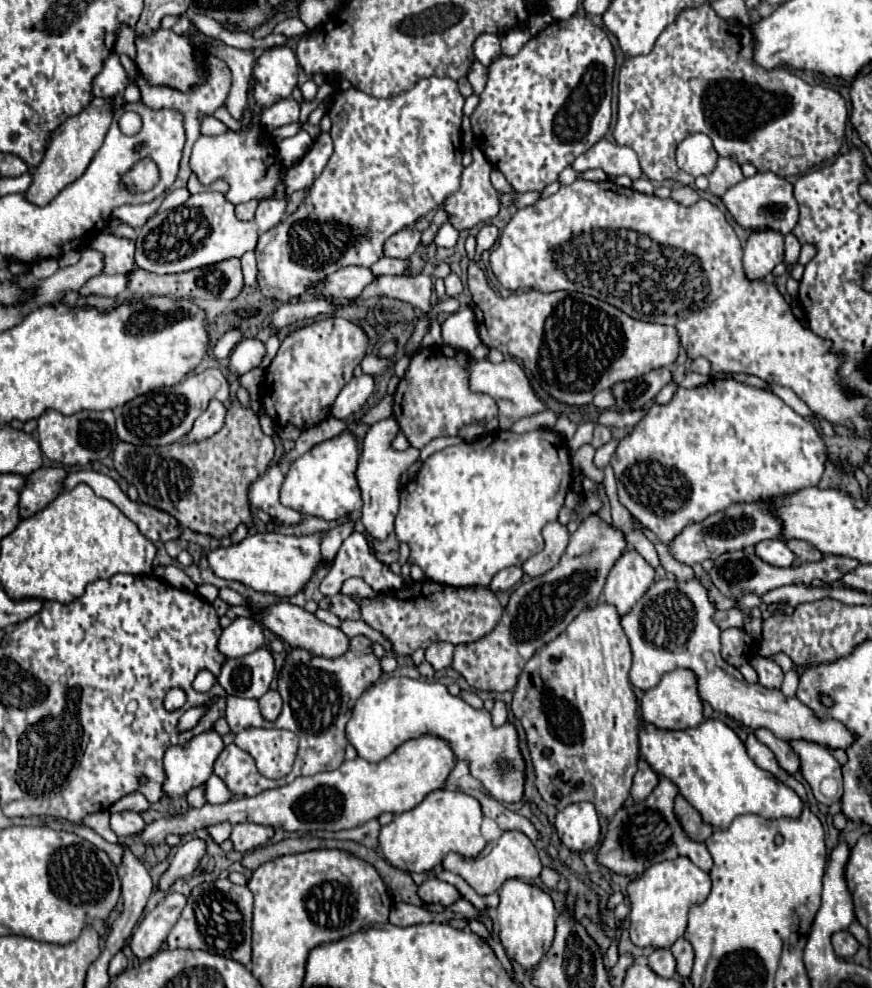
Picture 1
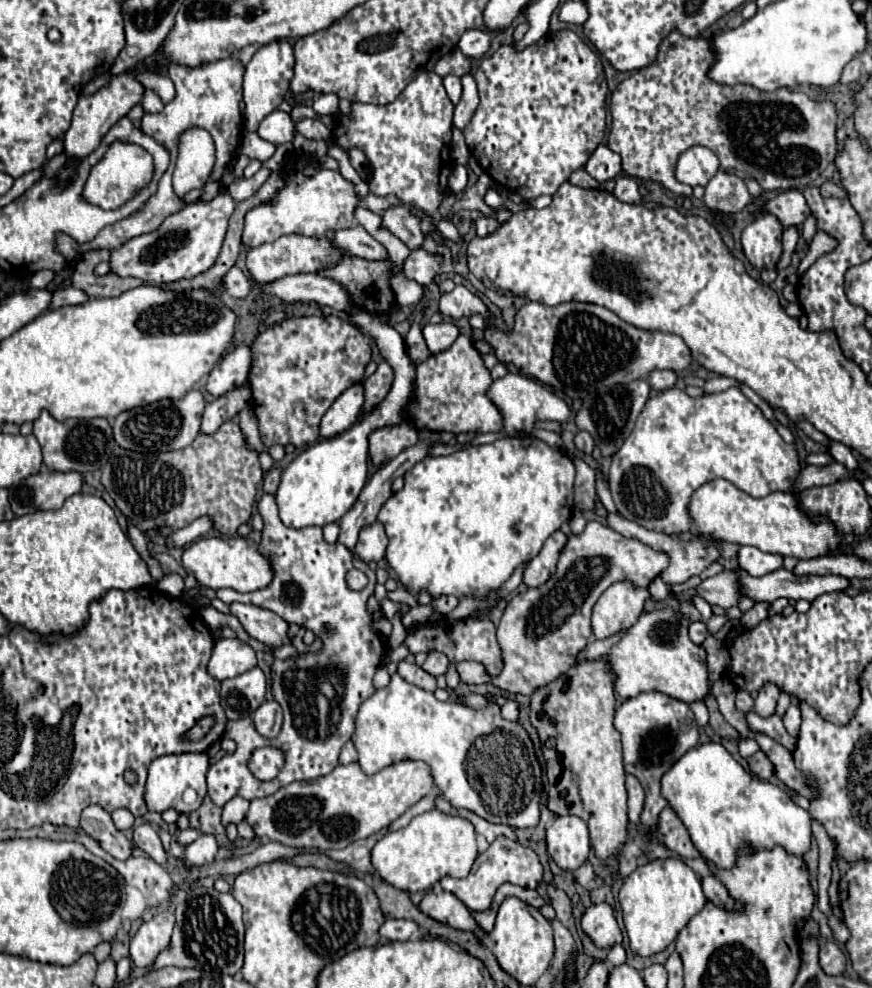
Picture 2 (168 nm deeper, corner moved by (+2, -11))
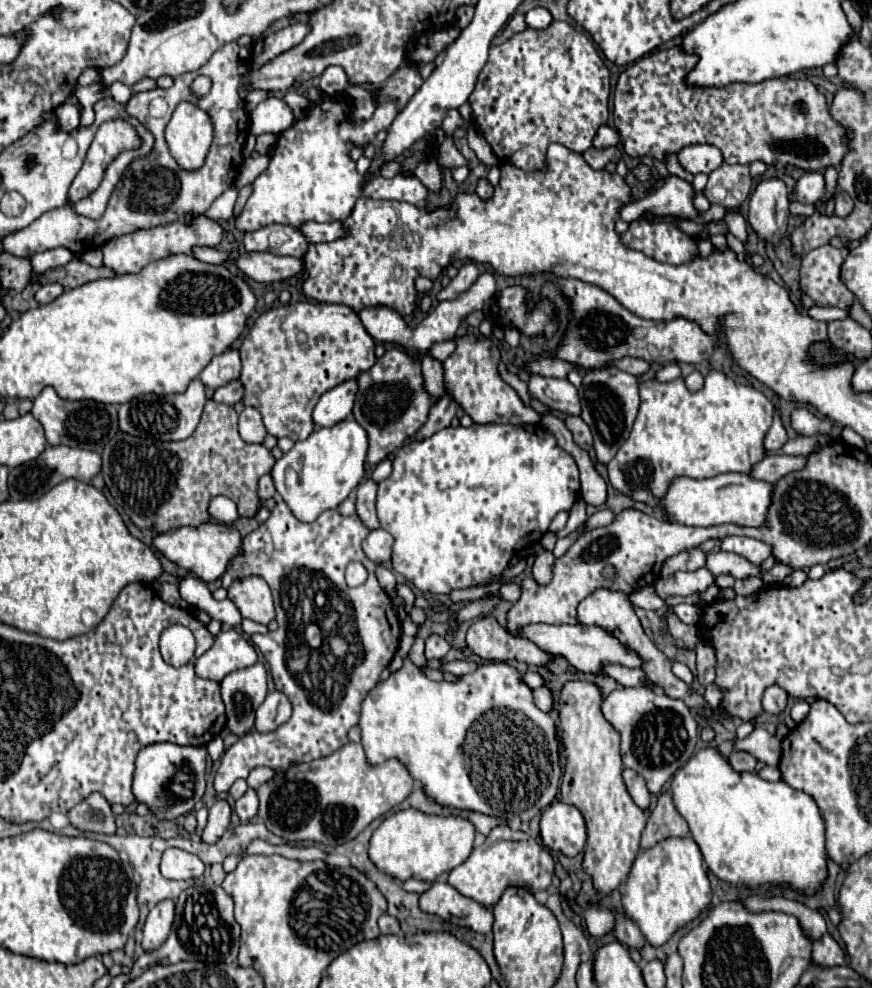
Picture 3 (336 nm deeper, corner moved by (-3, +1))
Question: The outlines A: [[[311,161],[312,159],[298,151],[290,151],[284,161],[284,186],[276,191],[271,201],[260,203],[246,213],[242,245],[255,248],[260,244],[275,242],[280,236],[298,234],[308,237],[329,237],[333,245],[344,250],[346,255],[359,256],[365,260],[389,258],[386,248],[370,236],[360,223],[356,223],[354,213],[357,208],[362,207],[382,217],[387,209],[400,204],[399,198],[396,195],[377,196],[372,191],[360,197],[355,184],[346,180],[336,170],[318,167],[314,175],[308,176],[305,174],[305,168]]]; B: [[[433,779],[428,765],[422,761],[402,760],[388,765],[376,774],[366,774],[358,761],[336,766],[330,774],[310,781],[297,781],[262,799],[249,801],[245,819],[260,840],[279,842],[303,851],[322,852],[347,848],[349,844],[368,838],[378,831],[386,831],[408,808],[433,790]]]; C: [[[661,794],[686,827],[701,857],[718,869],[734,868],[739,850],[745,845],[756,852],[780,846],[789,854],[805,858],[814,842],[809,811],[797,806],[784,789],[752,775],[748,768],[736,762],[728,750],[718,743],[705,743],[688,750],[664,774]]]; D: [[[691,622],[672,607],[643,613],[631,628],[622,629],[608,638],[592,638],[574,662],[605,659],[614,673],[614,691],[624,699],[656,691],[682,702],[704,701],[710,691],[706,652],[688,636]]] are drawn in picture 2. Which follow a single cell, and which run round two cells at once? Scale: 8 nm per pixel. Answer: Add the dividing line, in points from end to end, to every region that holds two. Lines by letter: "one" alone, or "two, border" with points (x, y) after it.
A: two, border (356, 223), (350, 227), (336, 229), (329, 237)
B: one
C: one
D: one

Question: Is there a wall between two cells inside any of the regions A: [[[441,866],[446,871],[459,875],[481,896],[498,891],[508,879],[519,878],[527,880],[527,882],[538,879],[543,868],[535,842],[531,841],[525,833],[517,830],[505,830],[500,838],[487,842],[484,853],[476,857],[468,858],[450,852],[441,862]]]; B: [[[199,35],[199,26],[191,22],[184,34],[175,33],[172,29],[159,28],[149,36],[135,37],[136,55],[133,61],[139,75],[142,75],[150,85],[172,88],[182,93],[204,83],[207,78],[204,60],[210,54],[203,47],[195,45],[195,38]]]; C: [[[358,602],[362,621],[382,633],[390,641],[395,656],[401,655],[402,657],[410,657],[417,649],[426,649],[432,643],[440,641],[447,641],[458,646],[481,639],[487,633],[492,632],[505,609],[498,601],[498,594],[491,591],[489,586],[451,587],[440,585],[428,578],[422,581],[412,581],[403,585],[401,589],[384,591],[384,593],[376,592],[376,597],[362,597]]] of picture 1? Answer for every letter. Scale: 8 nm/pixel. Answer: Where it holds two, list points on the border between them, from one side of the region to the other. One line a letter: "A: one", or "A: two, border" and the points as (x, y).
A: one
B: one
C: one

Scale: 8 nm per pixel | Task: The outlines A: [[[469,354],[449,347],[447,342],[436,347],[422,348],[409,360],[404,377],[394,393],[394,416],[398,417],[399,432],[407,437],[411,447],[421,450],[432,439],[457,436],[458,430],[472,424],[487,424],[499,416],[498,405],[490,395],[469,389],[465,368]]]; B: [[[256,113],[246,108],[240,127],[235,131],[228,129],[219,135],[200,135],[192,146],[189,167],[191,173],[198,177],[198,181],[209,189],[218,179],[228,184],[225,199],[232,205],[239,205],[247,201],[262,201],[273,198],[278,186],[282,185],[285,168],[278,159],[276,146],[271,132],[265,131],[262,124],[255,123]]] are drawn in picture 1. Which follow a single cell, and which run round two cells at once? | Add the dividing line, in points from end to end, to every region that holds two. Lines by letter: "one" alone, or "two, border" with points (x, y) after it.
A: one
B: one

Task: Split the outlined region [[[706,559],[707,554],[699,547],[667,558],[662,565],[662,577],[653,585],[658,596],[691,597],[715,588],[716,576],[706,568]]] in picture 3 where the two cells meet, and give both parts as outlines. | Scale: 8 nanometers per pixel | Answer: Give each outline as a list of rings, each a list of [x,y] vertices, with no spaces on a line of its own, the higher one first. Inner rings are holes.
[[[691,548],[671,558],[667,558],[662,565],[662,576],[670,576],[676,571],[695,571],[699,568],[706,567],[707,554],[701,548]]]
[[[703,567],[695,571],[676,571],[670,576],[662,576],[654,583],[654,590],[661,599],[667,596],[701,595],[715,588],[716,576],[708,568]]]

